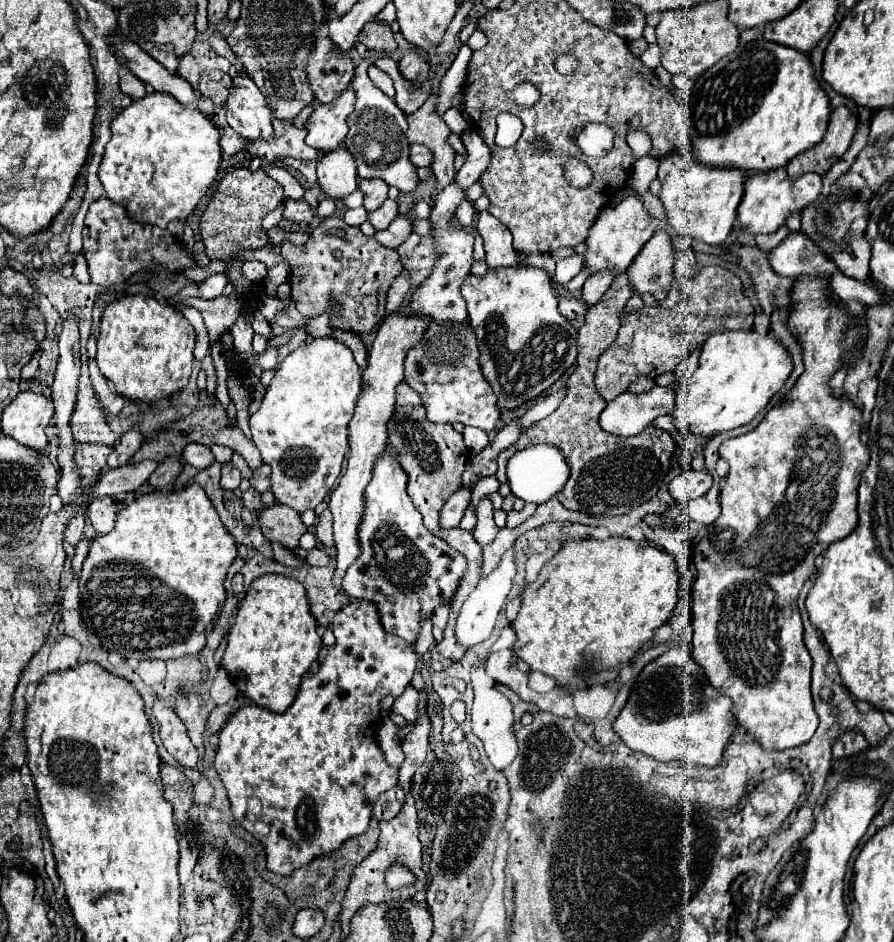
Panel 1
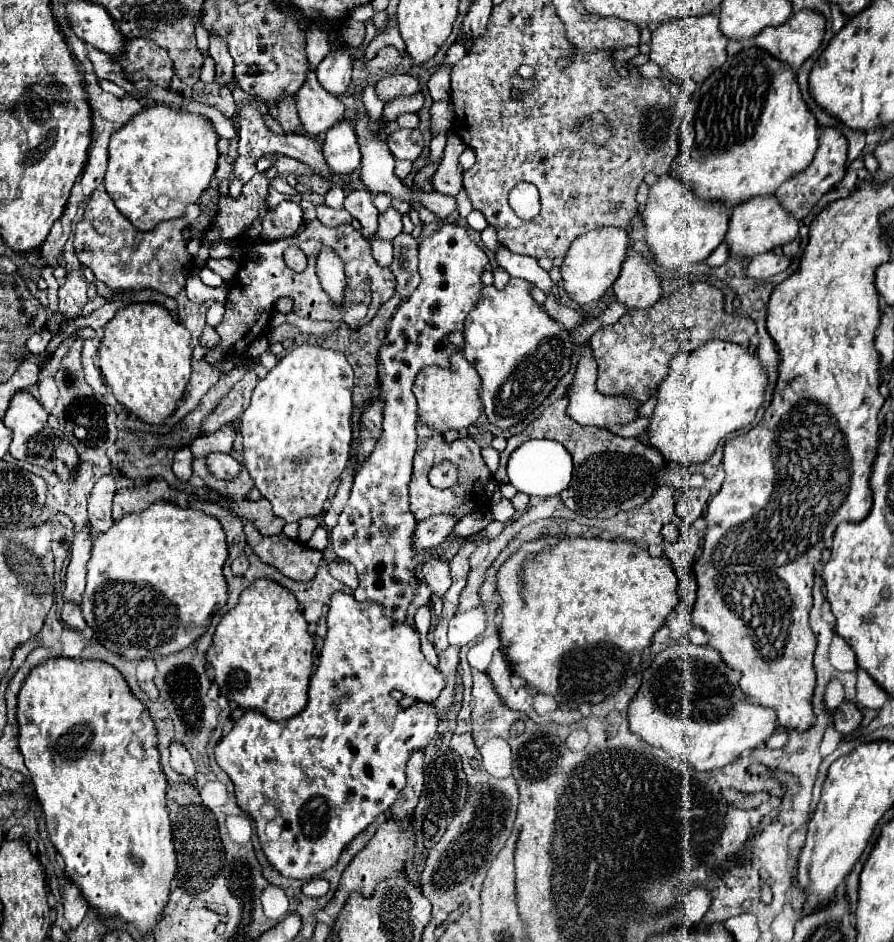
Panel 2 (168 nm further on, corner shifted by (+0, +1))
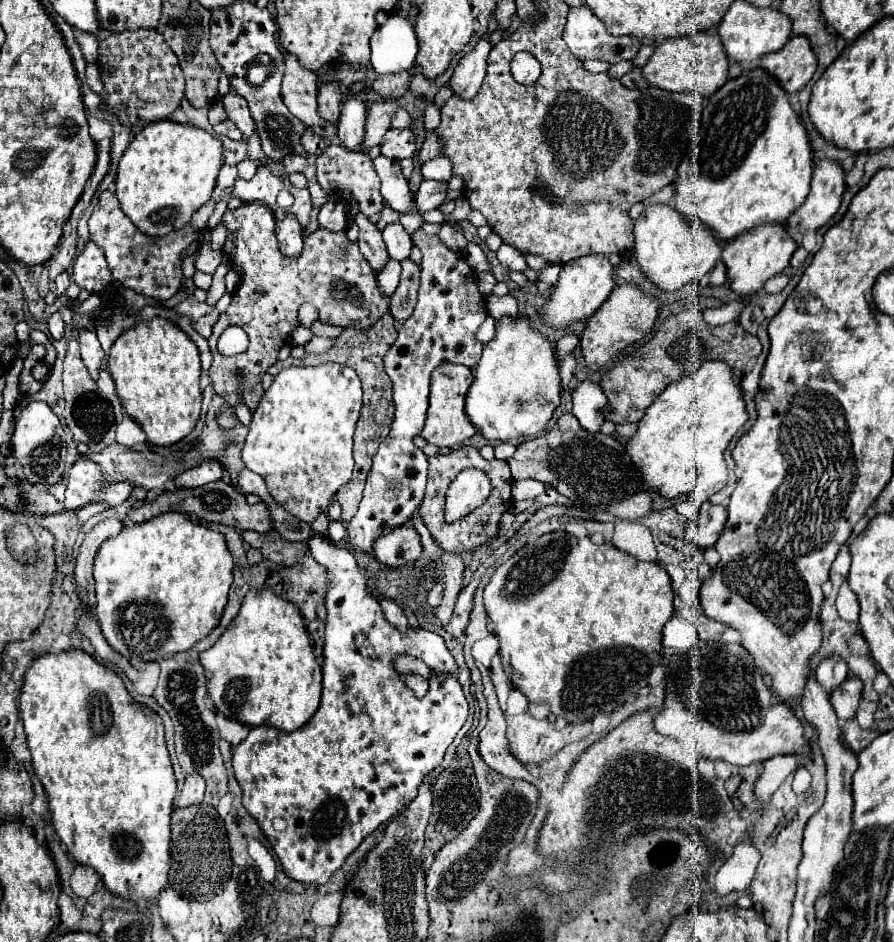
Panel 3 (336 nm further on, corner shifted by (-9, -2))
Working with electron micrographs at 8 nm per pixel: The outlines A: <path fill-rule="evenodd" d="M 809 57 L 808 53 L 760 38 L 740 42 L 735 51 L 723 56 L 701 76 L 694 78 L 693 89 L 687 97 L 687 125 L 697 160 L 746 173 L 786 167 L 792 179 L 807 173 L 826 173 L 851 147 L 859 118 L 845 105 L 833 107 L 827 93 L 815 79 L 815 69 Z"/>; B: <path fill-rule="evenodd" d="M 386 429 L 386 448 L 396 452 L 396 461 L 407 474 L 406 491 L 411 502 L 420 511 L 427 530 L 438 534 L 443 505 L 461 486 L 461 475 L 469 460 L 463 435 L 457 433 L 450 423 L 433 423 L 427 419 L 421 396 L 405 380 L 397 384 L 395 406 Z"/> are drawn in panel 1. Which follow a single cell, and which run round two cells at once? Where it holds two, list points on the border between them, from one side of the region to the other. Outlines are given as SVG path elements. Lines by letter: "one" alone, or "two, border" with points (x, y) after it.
A: two, border (833, 107), (830, 110), (826, 130), (822, 137), (812, 146), (797, 154), (786, 166)
B: one

